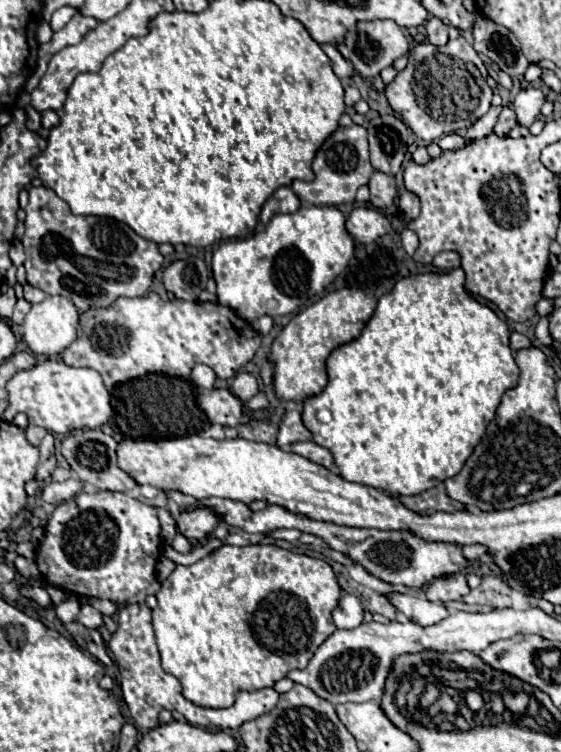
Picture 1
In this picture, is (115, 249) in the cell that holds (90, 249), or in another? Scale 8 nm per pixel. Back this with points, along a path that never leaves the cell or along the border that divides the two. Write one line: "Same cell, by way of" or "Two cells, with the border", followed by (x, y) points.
Same cell, by way of (103, 255)

